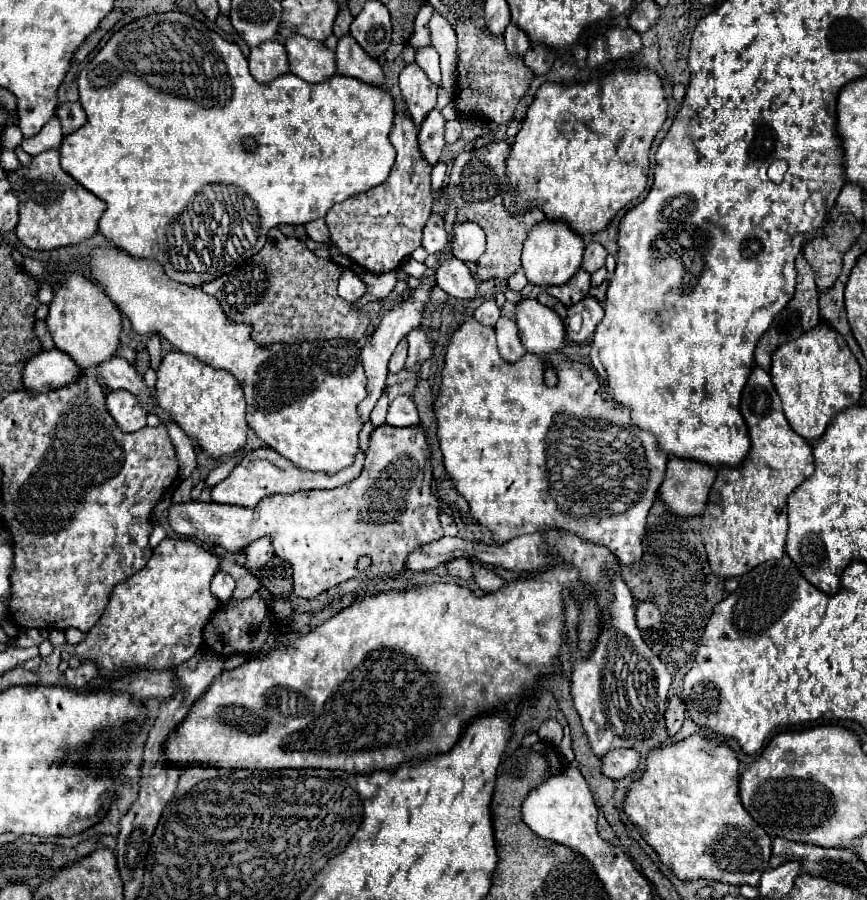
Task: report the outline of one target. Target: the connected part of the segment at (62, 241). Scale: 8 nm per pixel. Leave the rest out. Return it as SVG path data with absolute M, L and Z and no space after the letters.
M46 150L34 156L28 168L20 166L20 170L8 172L8 180L20 200L16 236L24 246L32 250L54 250L88 240L98 232L98 220L106 212L106 202L82 188L60 168L58 150Z

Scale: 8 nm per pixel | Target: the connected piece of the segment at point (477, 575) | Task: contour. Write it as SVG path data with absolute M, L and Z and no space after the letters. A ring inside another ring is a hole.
M472 562L472 578L484 592L494 592L504 584L500 576L496 576L490 568L482 566L480 562Z

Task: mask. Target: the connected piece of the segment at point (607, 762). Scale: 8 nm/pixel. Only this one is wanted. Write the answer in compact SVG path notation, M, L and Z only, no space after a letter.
M610 750L608 754L604 754L602 758L602 766L600 772L608 778L624 778L628 774L632 774L638 768L638 752L636 750Z

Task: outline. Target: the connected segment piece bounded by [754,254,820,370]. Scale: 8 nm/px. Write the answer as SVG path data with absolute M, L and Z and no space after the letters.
M802 254L796 256L796 270L798 270L798 276L796 276L796 292L792 296L792 300L784 306L784 310L772 320L770 328L762 334L762 338L758 340L758 346L756 346L756 352L754 352L754 358L756 358L756 364L764 370L770 370L770 356L772 356L772 350L776 350L776 346L780 346L780 342L788 342L788 338L796 338L800 336L804 330L812 330L812 326L818 326L820 324L820 312L818 312L818 288L816 288L816 282L814 282L814 272L810 268L810 264L806 262L806 258Z

